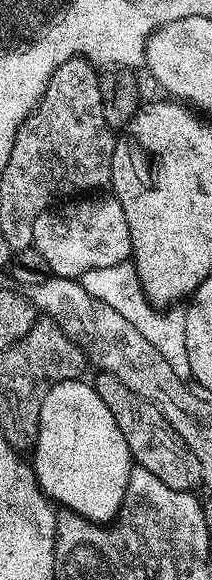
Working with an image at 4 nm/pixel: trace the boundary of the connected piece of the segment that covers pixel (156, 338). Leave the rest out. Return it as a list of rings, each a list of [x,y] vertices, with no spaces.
[[[128,259],[121,263],[113,263],[113,267],[97,267],[94,271],[85,271],[85,275],[81,275],[77,280],[89,295],[93,295],[93,299],[99,299],[101,303],[107,303],[109,307],[113,307],[117,315],[122,315],[140,335],[145,335],[145,339],[149,339],[149,343],[153,343],[153,347],[157,347],[157,351],[165,355],[169,367],[177,371],[181,380],[186,382],[192,380],[193,375],[189,371],[189,354],[185,348],[187,310],[183,307],[167,307],[164,308],[167,310],[162,313],[159,310],[162,308],[152,301],[143,289],[141,279],[135,270],[134,260]]]

